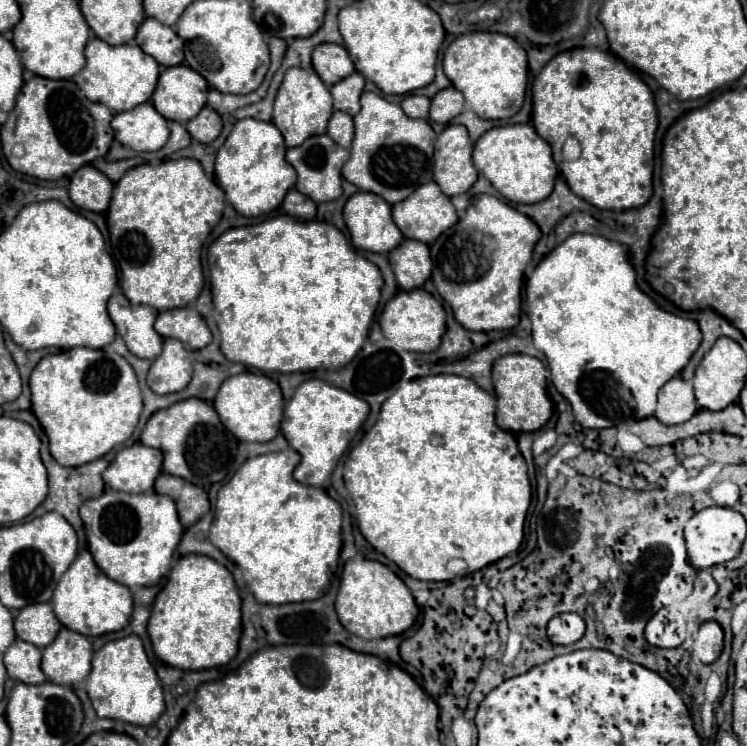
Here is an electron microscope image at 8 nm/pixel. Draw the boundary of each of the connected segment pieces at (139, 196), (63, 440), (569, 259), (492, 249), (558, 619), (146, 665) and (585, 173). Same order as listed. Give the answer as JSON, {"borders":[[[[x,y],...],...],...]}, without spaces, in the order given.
{"borders":[[[[166,160],[156,166],[142,164],[130,168],[114,186],[114,196],[106,214],[110,248],[122,272],[122,292],[132,304],[146,304],[156,310],[190,306],[204,286],[200,250],[224,210],[224,190],[210,182],[198,160]]],[[[72,348],[58,354],[46,354],[32,370],[30,392],[32,410],[19,411],[16,417],[30,424],[41,441],[48,441],[52,458],[62,466],[80,466],[98,460],[114,446],[126,442],[132,436],[143,410],[142,390],[132,366],[110,348]]],[[[572,234],[542,259],[542,262],[532,272],[532,276],[528,278],[528,284],[526,284],[526,306],[528,306],[528,316],[530,316],[530,322],[532,322],[532,340],[534,340],[536,350],[540,350],[546,356],[546,360],[548,360],[552,384],[570,402],[576,420],[584,428],[600,430],[600,428],[610,428],[610,426],[624,424],[628,420],[642,420],[642,418],[652,416],[654,410],[656,410],[656,394],[658,394],[658,390],[670,378],[674,378],[678,372],[682,372],[682,368],[688,364],[690,356],[694,354],[694,350],[700,346],[700,340],[702,340],[700,328],[698,328],[698,324],[694,320],[686,320],[686,318],[680,318],[676,314],[660,310],[646,294],[642,294],[636,288],[636,272],[630,266],[630,260],[628,260],[628,254],[626,254],[626,246],[622,246],[618,242],[612,242],[612,240],[604,238],[604,236],[594,236],[594,234]]],[[[476,194],[470,198],[470,206],[466,216],[460,218],[448,232],[442,232],[436,242],[430,244],[432,252],[432,280],[440,292],[440,296],[450,304],[454,318],[466,330],[510,330],[520,320],[520,306],[522,306],[522,278],[524,268],[532,258],[536,242],[542,238],[540,226],[524,216],[522,212],[514,210],[506,202],[498,200],[490,194]]],[[[558,614],[548,622],[548,638],[552,644],[572,644],[584,636],[586,624],[578,614]]],[[[132,634],[104,644],[92,658],[92,672],[86,680],[86,692],[100,718],[114,718],[138,726],[150,726],[164,712],[164,694],[156,670],[152,668],[142,640]]],[[[592,48],[560,52],[532,84],[532,124],[552,146],[559,175],[576,196],[600,210],[638,208],[652,196],[654,134],[658,128],[654,96],[614,57]]]]}

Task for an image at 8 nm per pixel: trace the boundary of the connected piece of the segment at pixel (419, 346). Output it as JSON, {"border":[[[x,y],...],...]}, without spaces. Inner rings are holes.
{"border":[[[416,288],[408,292],[398,292],[382,311],[377,312],[382,334],[398,348],[410,352],[432,352],[438,348],[442,334],[446,330],[446,312],[442,304],[430,296],[426,290]]]}

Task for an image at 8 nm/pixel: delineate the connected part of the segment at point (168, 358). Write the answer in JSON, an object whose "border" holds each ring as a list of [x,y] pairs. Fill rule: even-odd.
{"border":[[[164,340],[162,354],[152,362],[148,386],[156,394],[180,392],[192,378],[192,362],[180,340]]]}

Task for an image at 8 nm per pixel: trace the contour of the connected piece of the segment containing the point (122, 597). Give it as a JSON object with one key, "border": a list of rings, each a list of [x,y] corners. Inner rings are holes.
{"border":[[[82,550],[60,578],[60,584],[52,596],[52,610],[66,628],[72,628],[74,632],[80,632],[88,638],[95,638],[106,632],[122,630],[128,624],[132,614],[132,594],[126,586],[104,576],[104,572],[96,568],[92,554]]]}

